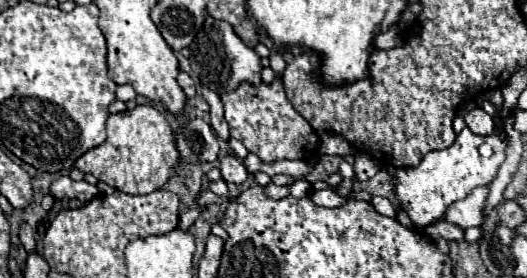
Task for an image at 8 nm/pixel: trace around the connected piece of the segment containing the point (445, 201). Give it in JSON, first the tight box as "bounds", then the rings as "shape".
{"bounds":[388,128,506,228],"shape":[[[464,128],[450,148],[428,152],[416,168],[394,168],[388,166],[388,174],[394,180],[394,194],[410,220],[424,228],[444,218],[446,208],[458,200],[464,200],[476,186],[486,186],[494,180],[500,164],[506,158],[506,144],[498,132],[490,136],[476,136],[470,128]]]}

